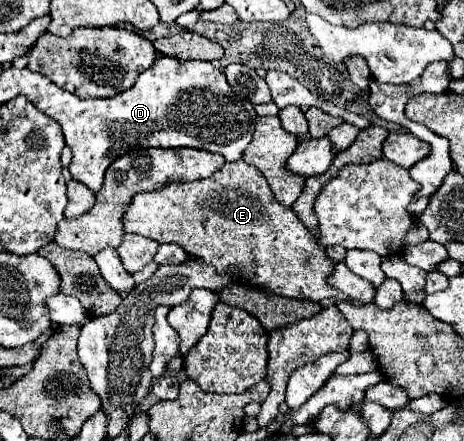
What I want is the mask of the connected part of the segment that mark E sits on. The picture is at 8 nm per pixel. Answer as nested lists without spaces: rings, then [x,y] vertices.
[[[243,159],[225,163],[221,171],[207,179],[171,183],[159,191],[135,193],[123,213],[123,229],[125,233],[139,233],[159,243],[175,243],[183,247],[187,255],[213,265],[219,275],[225,275],[229,267],[235,265],[239,269],[239,283],[247,287],[267,287],[269,291],[291,299],[317,301],[319,297],[348,300],[346,295],[327,285],[327,277],[333,273],[337,263],[325,255],[325,247],[317,243],[315,235],[299,221],[295,211],[275,201],[263,173],[259,173],[253,165],[247,165]]]

